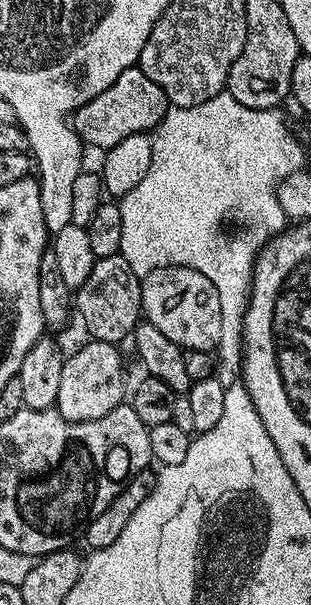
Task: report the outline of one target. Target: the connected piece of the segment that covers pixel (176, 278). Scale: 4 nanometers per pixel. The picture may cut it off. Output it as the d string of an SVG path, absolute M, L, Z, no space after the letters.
M167 265L161 269L156 269L153 273L148 273L142 278L140 286L142 291L142 313L166 339L171 339L173 343L178 343L180 348L187 351L190 349L215 350L220 344L222 335L222 303L218 303L218 291L214 291L214 283L206 279L196 269L182 267L181 265Z

